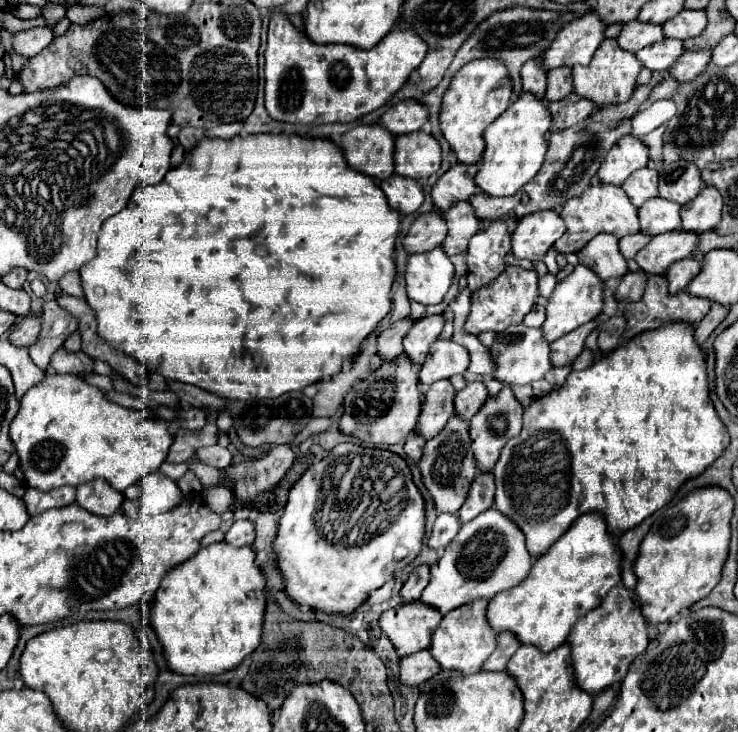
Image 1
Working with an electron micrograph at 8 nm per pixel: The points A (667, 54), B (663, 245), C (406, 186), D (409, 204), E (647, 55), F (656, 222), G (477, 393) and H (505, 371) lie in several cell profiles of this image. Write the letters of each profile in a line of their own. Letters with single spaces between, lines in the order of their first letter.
A E
B
C D
F
G
H

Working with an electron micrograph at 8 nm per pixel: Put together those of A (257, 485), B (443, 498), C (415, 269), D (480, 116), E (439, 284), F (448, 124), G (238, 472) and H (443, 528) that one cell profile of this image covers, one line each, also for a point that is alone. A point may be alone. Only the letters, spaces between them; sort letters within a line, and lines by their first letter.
A G
B
C E
D F
H

